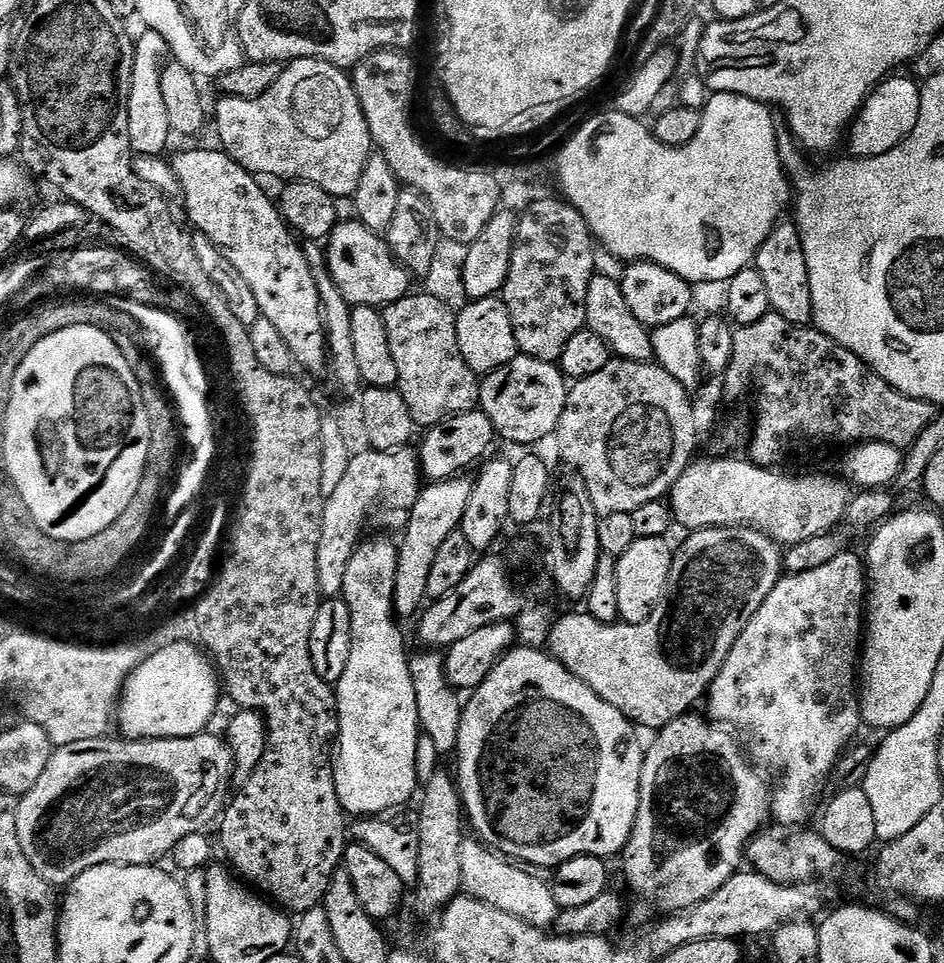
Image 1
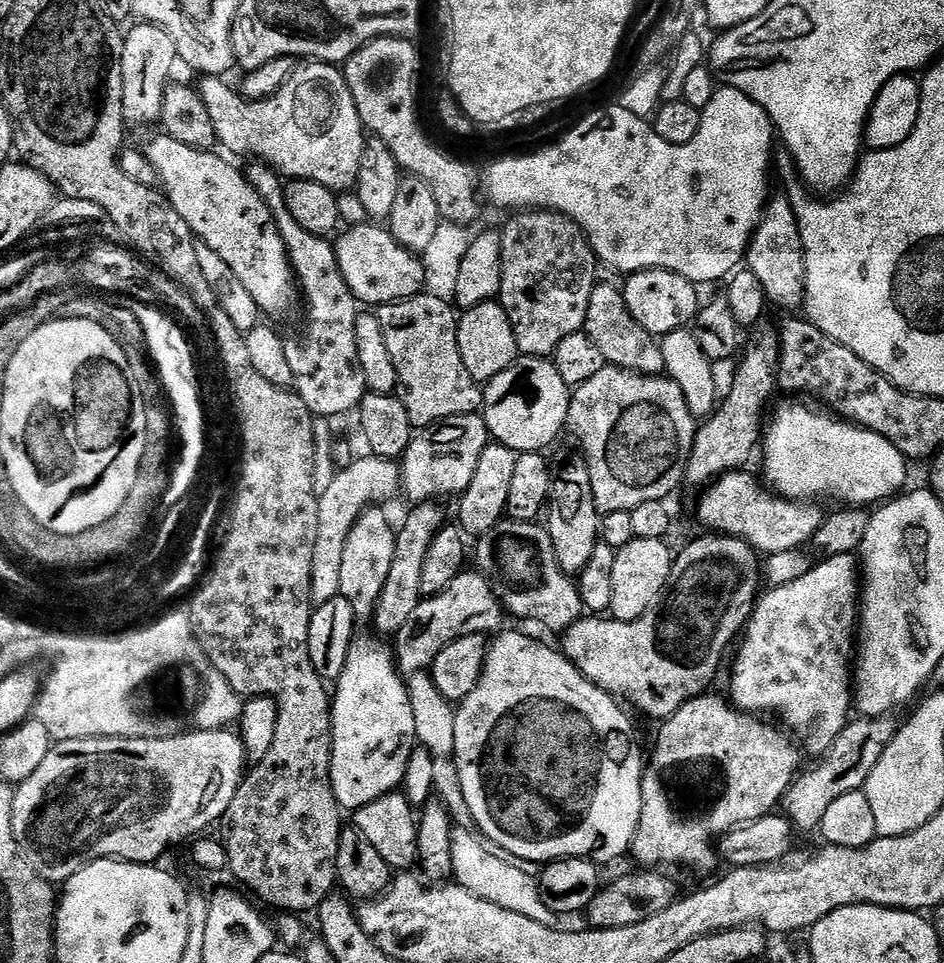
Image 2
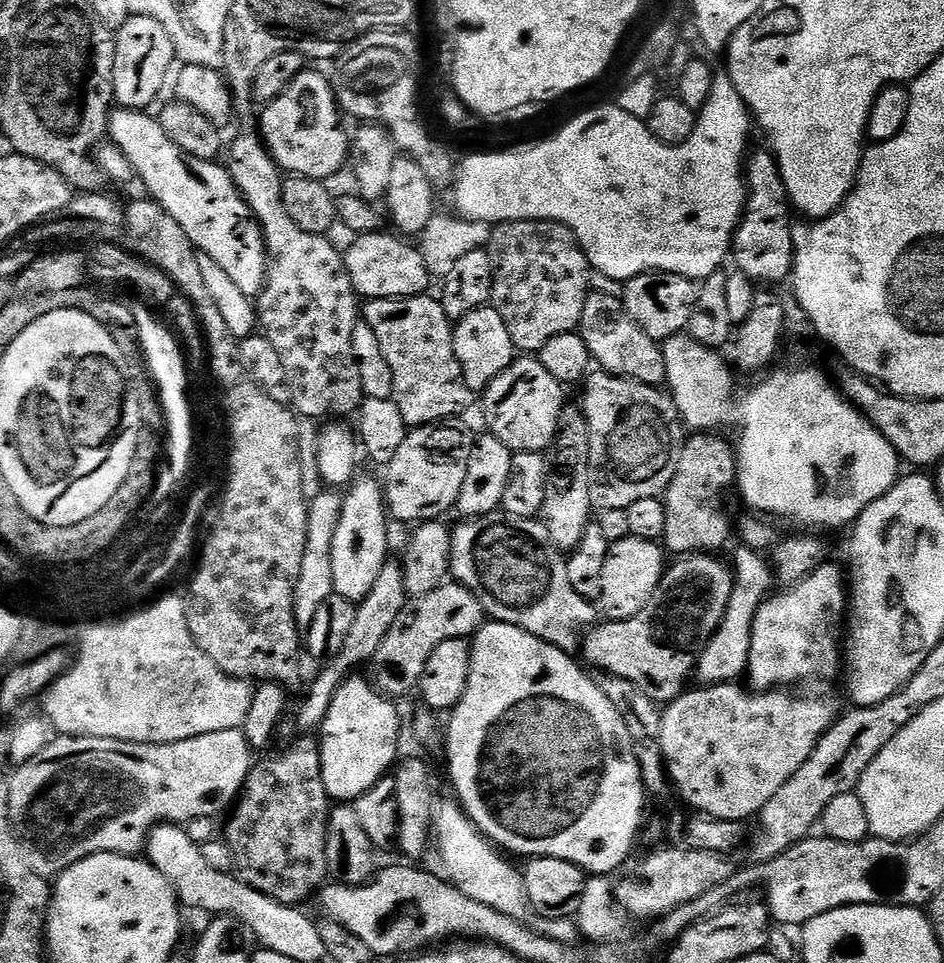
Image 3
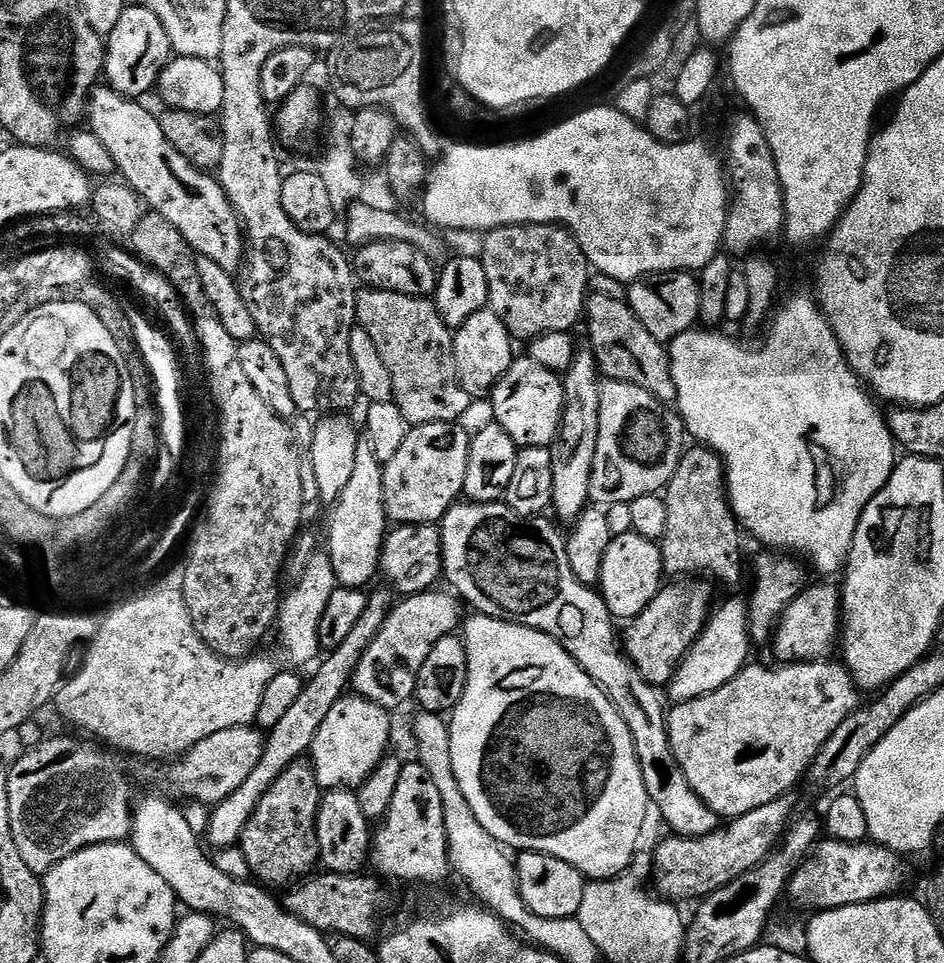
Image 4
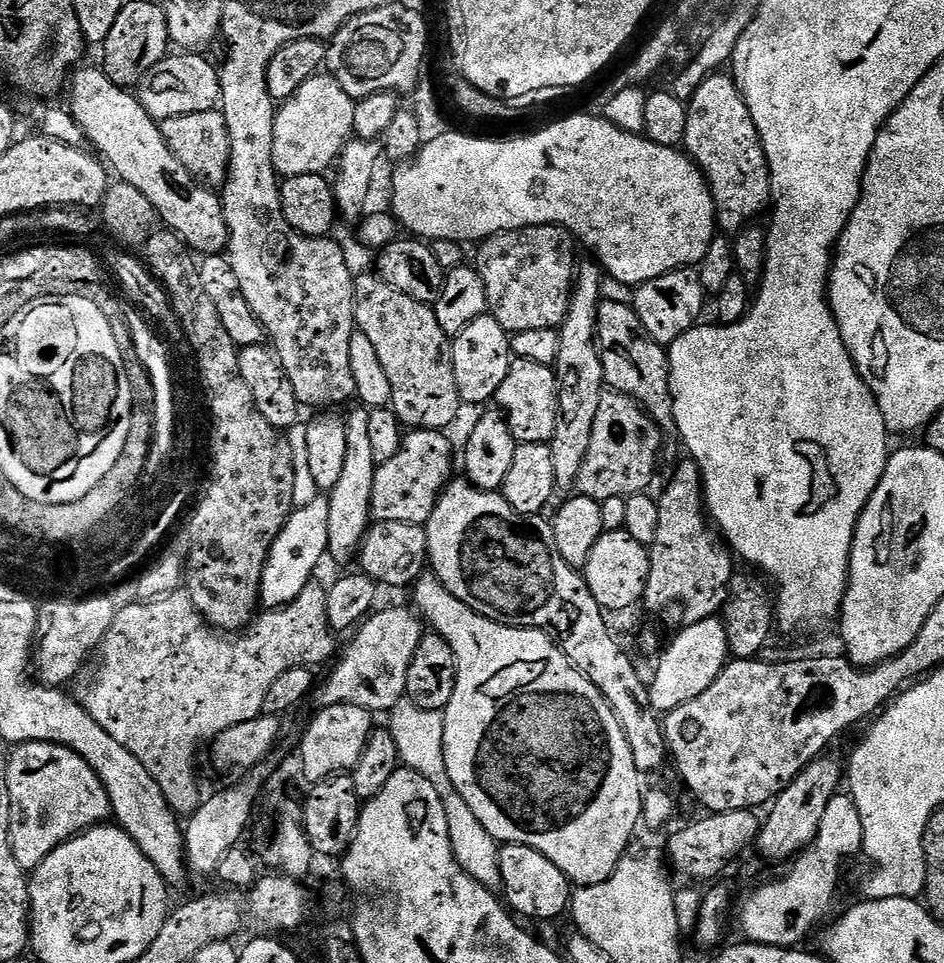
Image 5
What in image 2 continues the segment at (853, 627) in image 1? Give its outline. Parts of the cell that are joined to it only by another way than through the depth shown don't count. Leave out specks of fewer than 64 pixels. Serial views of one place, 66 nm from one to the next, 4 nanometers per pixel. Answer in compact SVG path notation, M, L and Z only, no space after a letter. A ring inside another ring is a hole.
M855 555L821 559L802 578L782 585L781 588L769 587L757 599L752 619L748 621L746 631L739 641L740 653L732 668L731 703L741 712L777 712L793 733L808 732L812 728L812 741L808 748L816 758L823 756L834 738L842 734L854 712L852 667L854 641L858 636L858 601L861 595L858 587L858 560Z

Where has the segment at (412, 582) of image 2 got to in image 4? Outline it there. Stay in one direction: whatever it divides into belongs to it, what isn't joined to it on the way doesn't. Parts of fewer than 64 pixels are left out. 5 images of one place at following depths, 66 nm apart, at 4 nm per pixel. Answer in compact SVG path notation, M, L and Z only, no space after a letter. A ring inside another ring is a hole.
M373 591L368 597L366 610L362 610L362 618L358 618L354 630L350 630L349 636L342 641L342 646L331 649L319 661L320 669L312 677L307 677L302 694L298 694L294 706L290 706L290 710L283 716L282 722L278 722L278 726L274 726L267 733L262 758L258 762L258 766L254 766L254 770L250 770L250 778L246 778L246 782L242 782L242 786L238 786L238 790L234 790L224 801L211 809L206 840L209 845L213 844L213 849L237 847L240 843L240 834L246 822L250 820L250 814L262 800L262 794L290 765L309 755L314 742L314 734L318 734L318 726L322 726L322 722L326 720L326 714L330 714L334 702L338 702L340 697L345 695L352 680L353 670L356 669L364 651L370 646L370 642L378 634L378 630L382 628L382 622L386 622L393 604L394 600L391 600L386 593Z

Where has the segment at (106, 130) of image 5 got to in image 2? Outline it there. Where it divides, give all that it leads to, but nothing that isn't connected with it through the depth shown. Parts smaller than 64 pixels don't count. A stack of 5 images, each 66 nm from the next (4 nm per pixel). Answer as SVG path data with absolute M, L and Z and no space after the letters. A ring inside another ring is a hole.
M157 134L146 147L148 161L154 166L164 195L174 210L182 214L193 236L206 242L238 274L242 286L258 302L265 317L288 316L298 304L298 281L288 262L282 234L266 202L250 186L247 175L216 154L212 150L191 148L163 134Z

